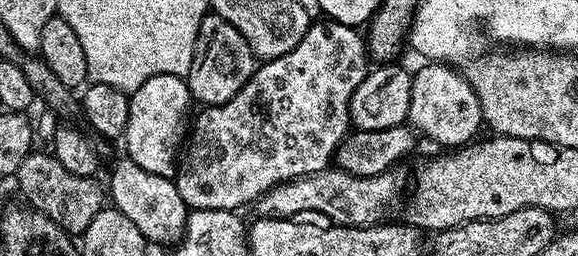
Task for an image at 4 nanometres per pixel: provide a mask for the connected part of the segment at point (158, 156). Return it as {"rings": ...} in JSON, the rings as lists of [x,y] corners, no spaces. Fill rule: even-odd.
{"rings":[[[161,74],[152,76],[152,80],[144,80],[144,84],[140,84],[140,88],[130,94],[128,128],[124,135],[125,157],[140,164],[144,172],[156,172],[156,176],[174,178],[180,161],[180,151],[188,134],[190,106],[192,107],[192,99],[185,77]]]}

